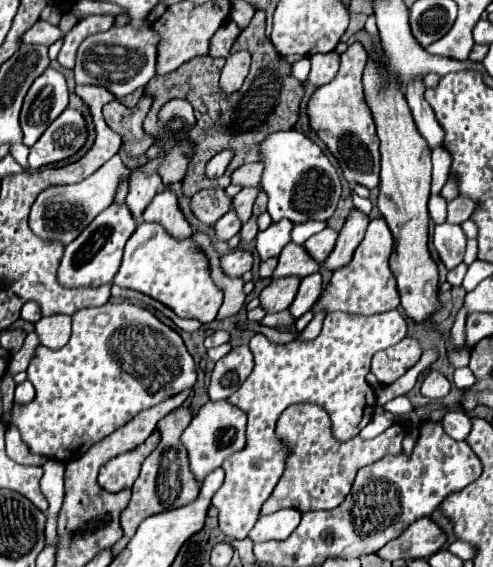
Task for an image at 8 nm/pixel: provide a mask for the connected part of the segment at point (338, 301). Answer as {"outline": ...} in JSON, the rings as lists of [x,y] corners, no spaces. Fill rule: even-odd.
{"outline":[[[378,217],[370,221],[366,237],[362,243],[356,247],[354,257],[348,265],[338,267],[332,273],[330,283],[318,297],[316,305],[324,313],[334,313],[334,311],[344,311],[352,315],[374,315],[374,313],[384,313],[390,309],[396,309],[400,305],[398,291],[396,291],[396,279],[392,271],[388,269],[388,257],[392,253],[392,233],[384,221],[384,217]]]}

